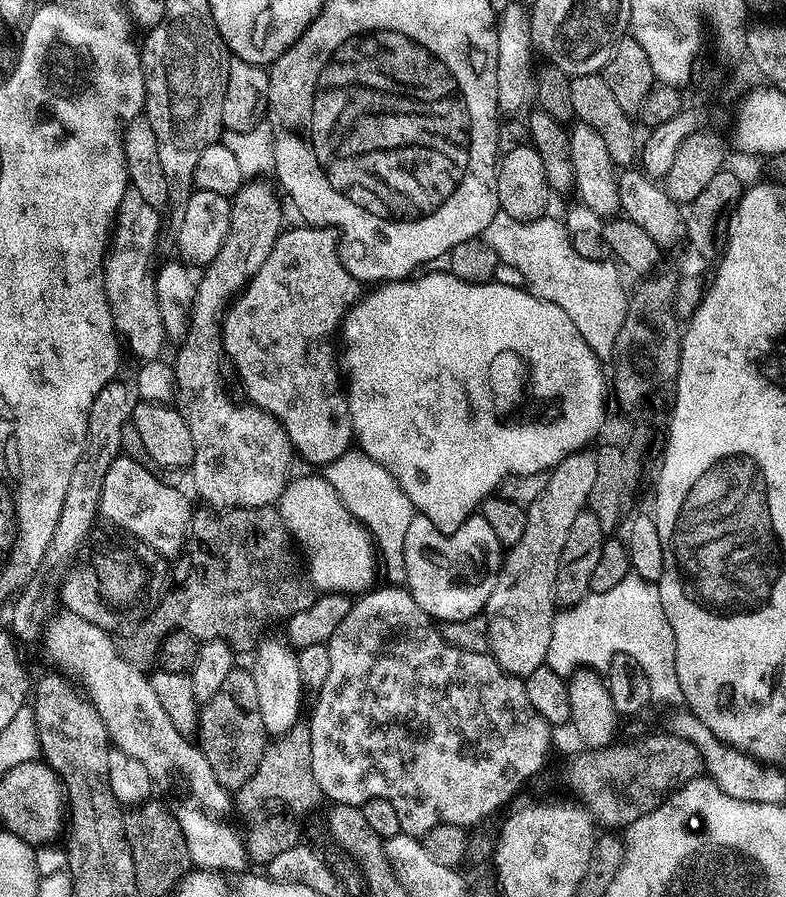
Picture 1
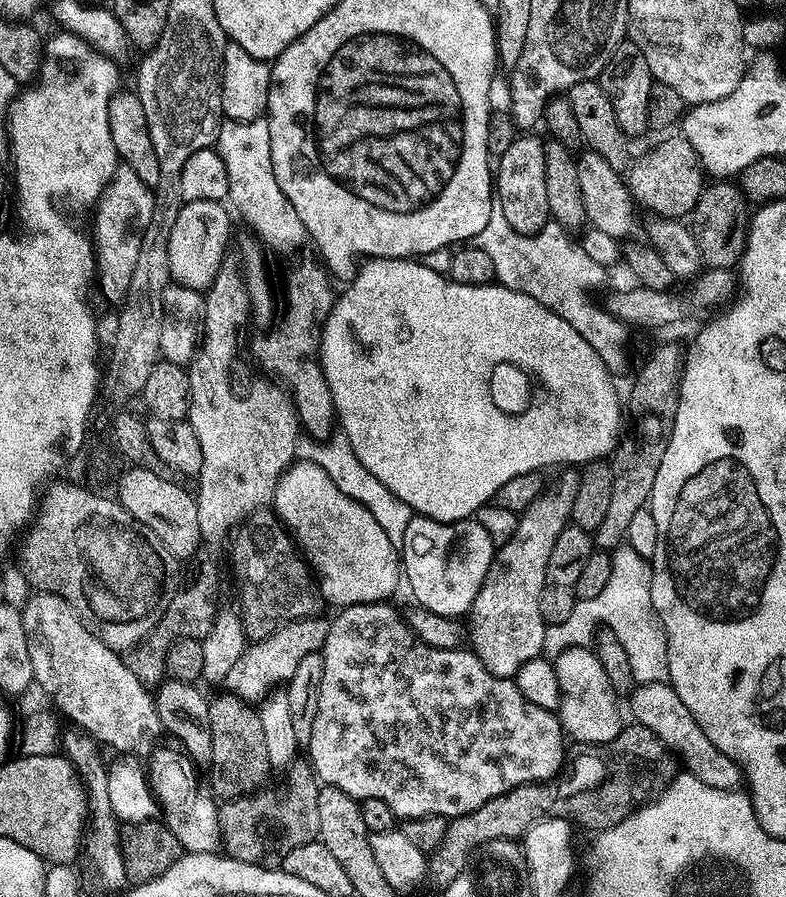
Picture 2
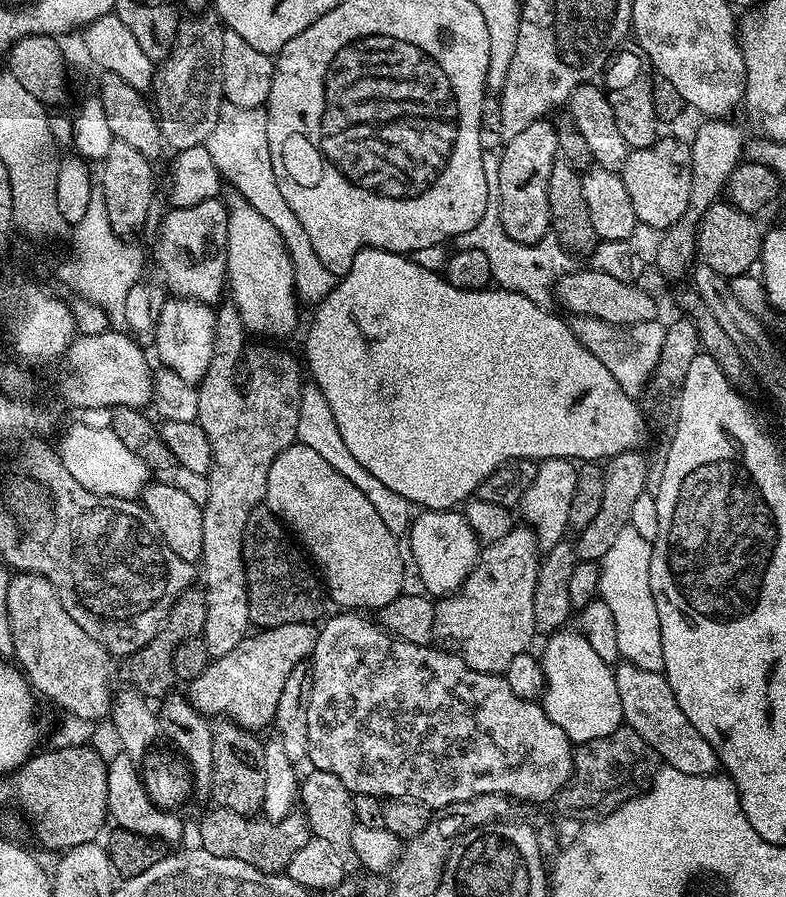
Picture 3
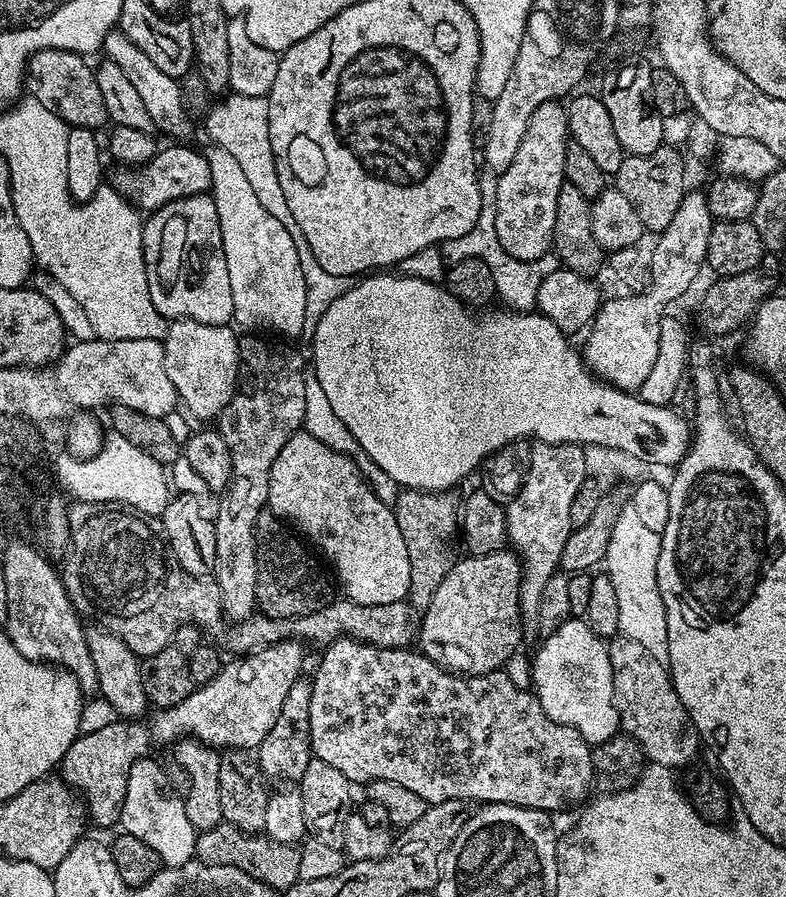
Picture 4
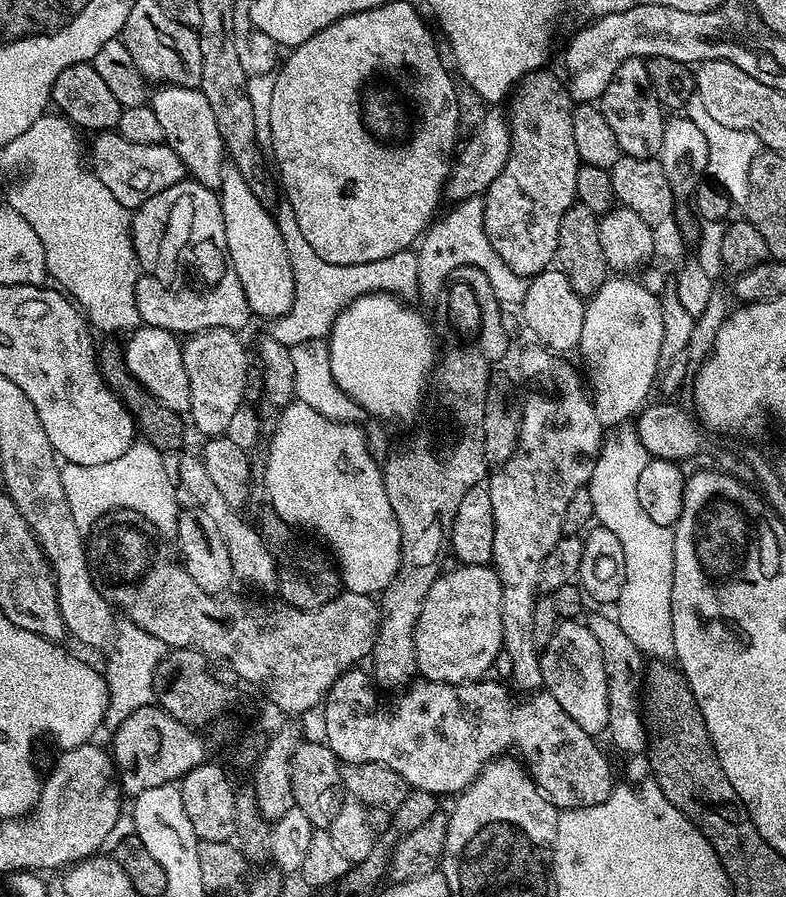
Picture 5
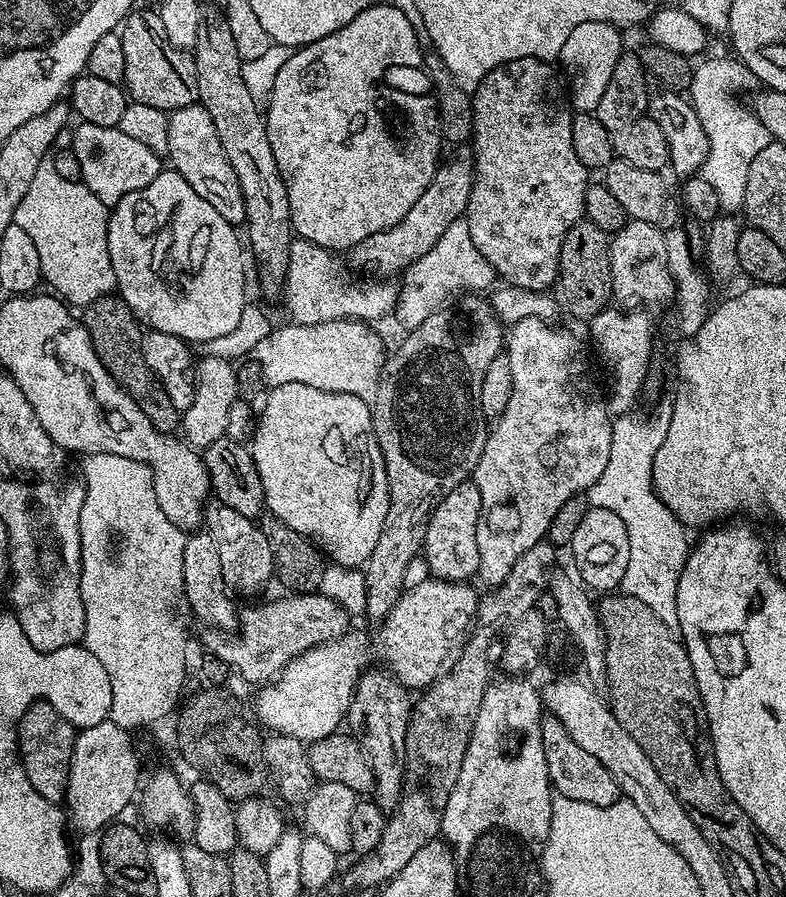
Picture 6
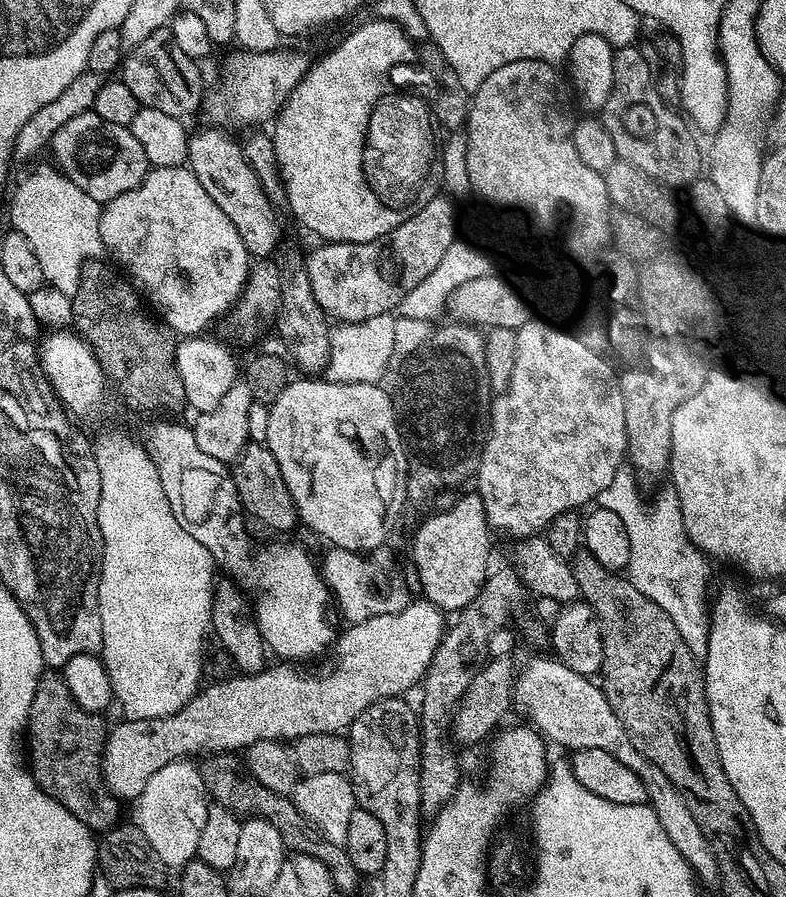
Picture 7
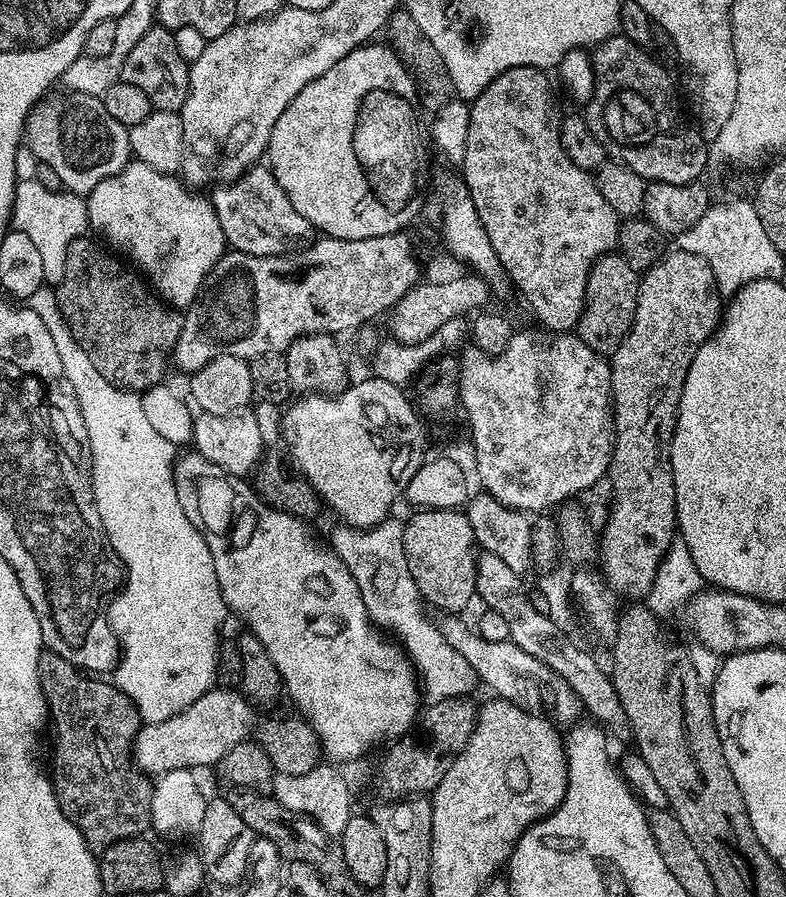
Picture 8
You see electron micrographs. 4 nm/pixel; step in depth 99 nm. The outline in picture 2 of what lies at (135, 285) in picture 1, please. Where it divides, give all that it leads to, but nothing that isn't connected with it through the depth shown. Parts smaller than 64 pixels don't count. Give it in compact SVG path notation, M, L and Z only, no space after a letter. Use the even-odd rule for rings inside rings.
M121 163L107 191L96 207L96 232L94 247L96 250L96 274L100 292L112 304L123 305L128 298L130 280L134 278L134 266L138 263L142 249L143 235L151 224L154 215L156 194L130 170L130 166Z

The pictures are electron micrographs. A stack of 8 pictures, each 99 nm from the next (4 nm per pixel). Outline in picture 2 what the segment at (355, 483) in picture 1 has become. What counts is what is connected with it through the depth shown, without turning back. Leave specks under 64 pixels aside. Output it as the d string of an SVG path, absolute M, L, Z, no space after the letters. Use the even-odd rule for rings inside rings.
M343 434L316 446L316 449L310 453L310 459L312 463L322 466L322 470L326 470L326 474L330 474L330 482L334 482L334 486L338 486L338 490L342 490L342 494L346 494L354 502L366 510L370 510L370 514L374 514L374 522L378 522L378 526L382 526L382 530L386 530L386 538L390 538L390 542L397 550L402 548L406 526L409 526L414 515L412 508L406 506L406 502L402 502L402 498L398 498L390 490L386 490L386 486L382 486L382 482L378 482L378 478L374 478L374 474L370 474L370 470L366 470L366 466L362 466L362 462L358 462L358 454L354 454L350 442Z

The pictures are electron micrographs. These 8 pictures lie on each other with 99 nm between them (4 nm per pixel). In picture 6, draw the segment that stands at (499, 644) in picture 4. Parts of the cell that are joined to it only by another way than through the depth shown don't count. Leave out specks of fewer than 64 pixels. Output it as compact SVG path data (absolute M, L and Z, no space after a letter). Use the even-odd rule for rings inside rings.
M427 579L411 585L396 605L387 609L388 617L380 628L380 652L392 663L392 675L409 690L427 688L451 668L472 635L480 611L480 596L471 583Z

